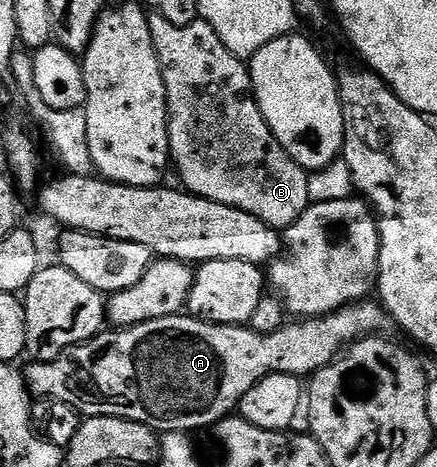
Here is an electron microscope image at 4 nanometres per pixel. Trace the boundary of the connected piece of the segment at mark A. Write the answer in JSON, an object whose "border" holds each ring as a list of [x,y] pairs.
{"border":[[[373,299],[344,305],[326,317],[294,320],[274,333],[256,333],[243,325],[216,325],[188,315],[160,317],[126,329],[102,331],[81,345],[64,349],[55,359],[29,363],[23,369],[25,386],[34,398],[59,399],[59,403],[67,403],[82,418],[131,419],[157,430],[161,435],[171,432],[189,435],[193,433],[192,429],[216,426],[218,421],[230,416],[240,406],[243,395],[247,395],[247,391],[251,391],[251,387],[267,375],[282,373],[308,378],[316,369],[333,361],[346,345],[370,333],[380,334],[388,325],[391,325],[391,318],[384,305]]]}

